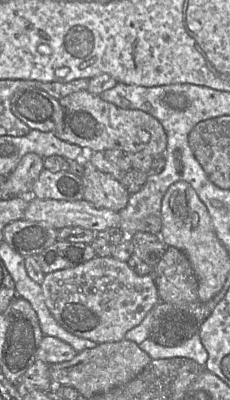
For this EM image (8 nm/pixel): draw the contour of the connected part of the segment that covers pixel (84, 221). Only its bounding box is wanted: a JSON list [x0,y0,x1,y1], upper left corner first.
[23,197,120,233]

